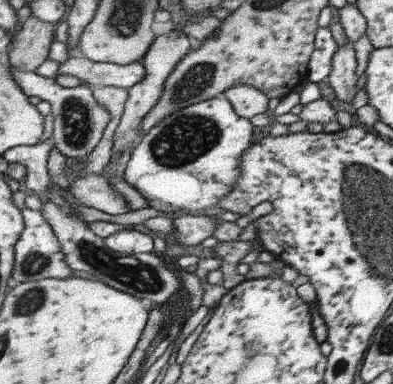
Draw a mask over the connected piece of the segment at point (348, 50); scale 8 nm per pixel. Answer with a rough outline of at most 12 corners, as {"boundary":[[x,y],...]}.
{"boundary":[[353,43],[337,48],[329,82],[337,98],[353,104],[357,61]]}

